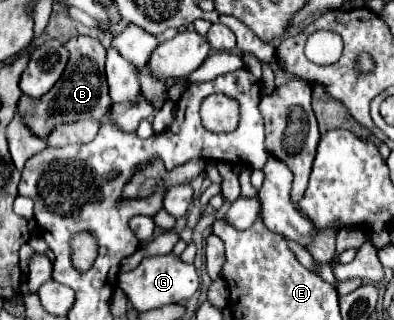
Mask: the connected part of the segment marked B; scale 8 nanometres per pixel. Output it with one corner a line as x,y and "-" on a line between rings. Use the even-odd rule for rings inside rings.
74,36
64,46
70,52
70,56
62,78
42,98
30,98
22,94
18,100
18,110
24,122
28,122
30,130
40,134
42,138
50,134
56,122
70,122
70,120
74,122
80,118
104,118
104,112
108,112
112,104
104,74
104,60
106,60
104,46
88,36

